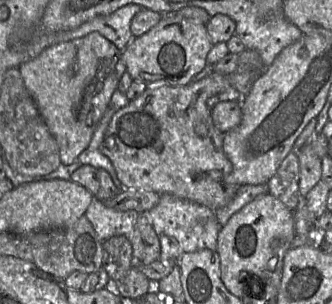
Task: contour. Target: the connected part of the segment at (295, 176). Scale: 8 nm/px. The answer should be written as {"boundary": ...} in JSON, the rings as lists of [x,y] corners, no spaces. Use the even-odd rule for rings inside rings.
{"boundary":[[[292,150],[267,182],[269,193],[279,199],[291,211],[295,211],[301,203],[299,179],[299,157],[297,151]]]}

